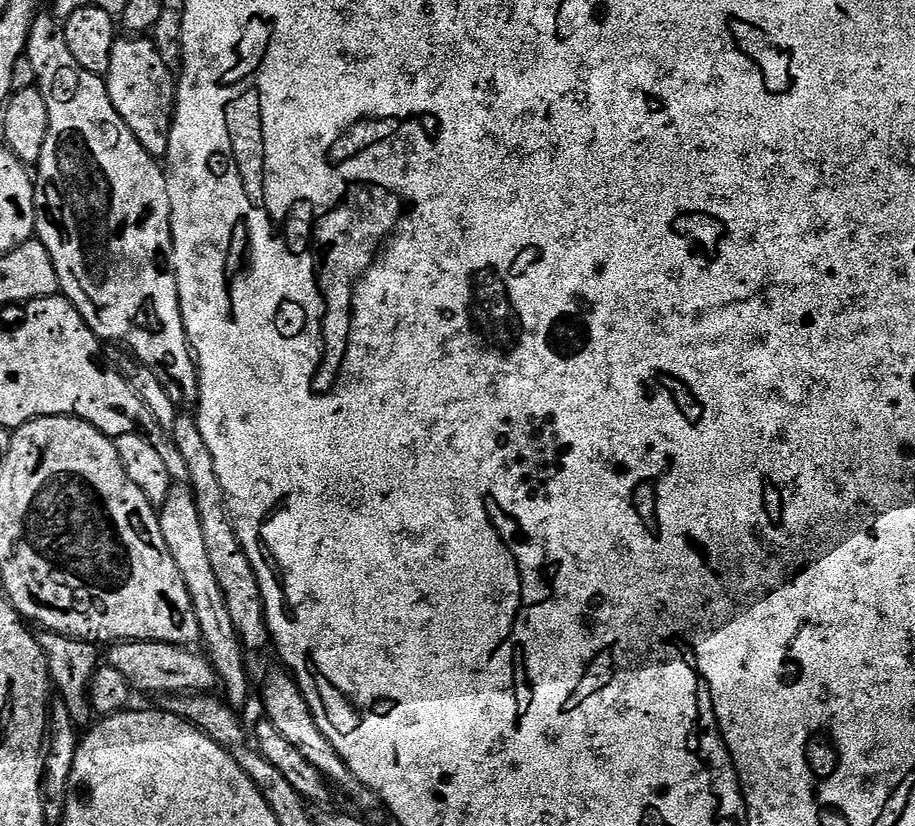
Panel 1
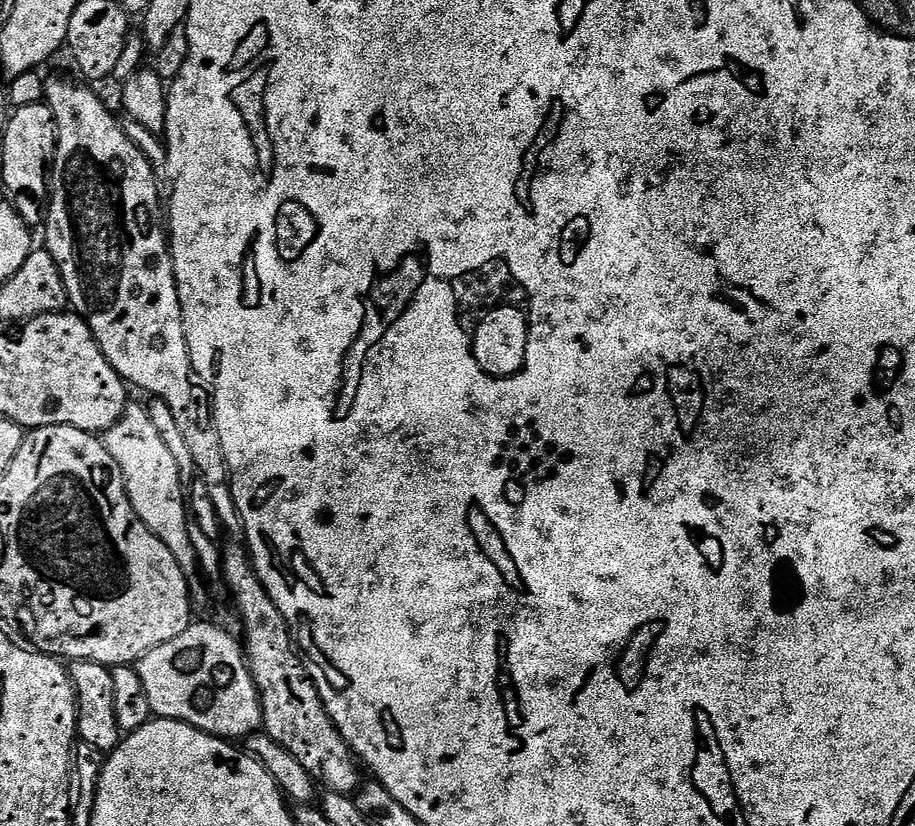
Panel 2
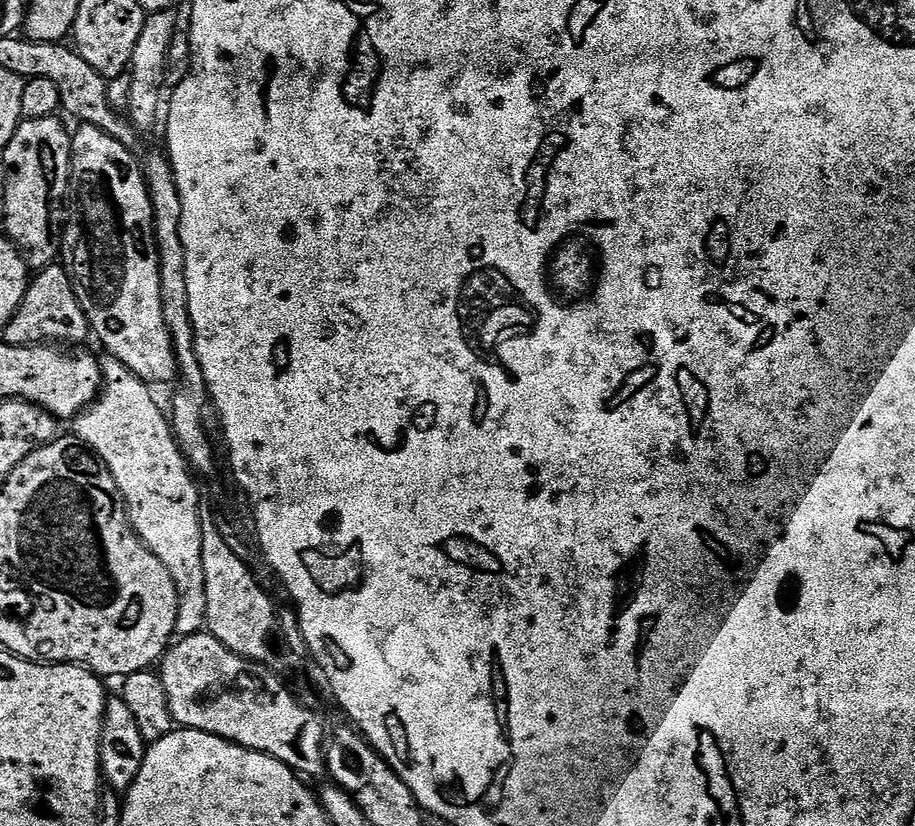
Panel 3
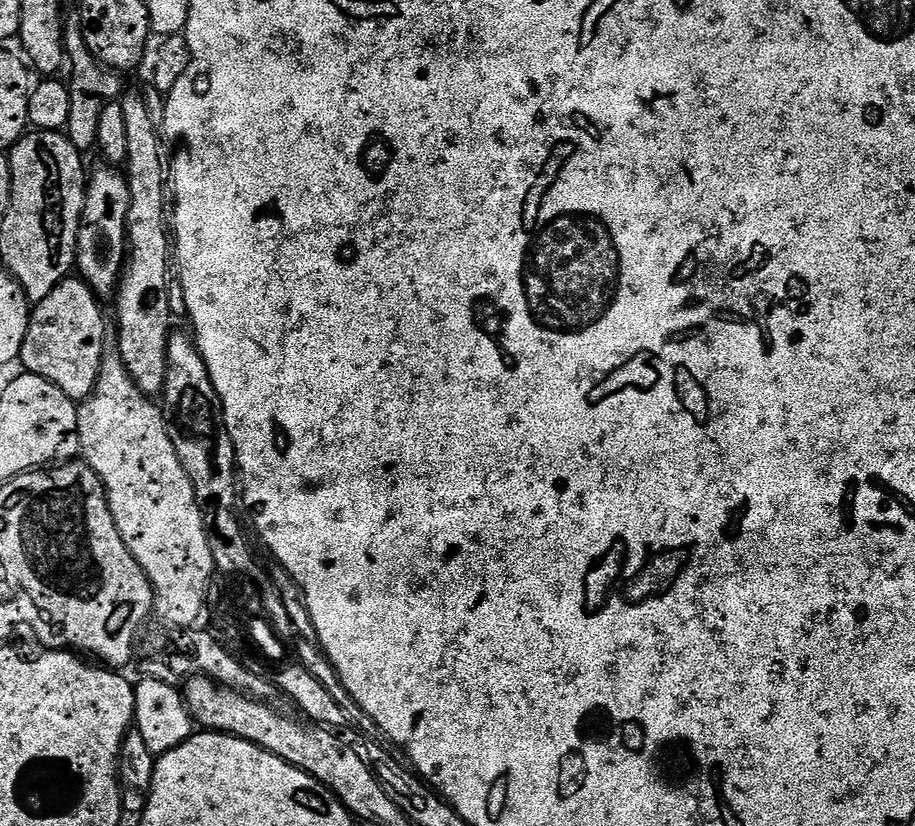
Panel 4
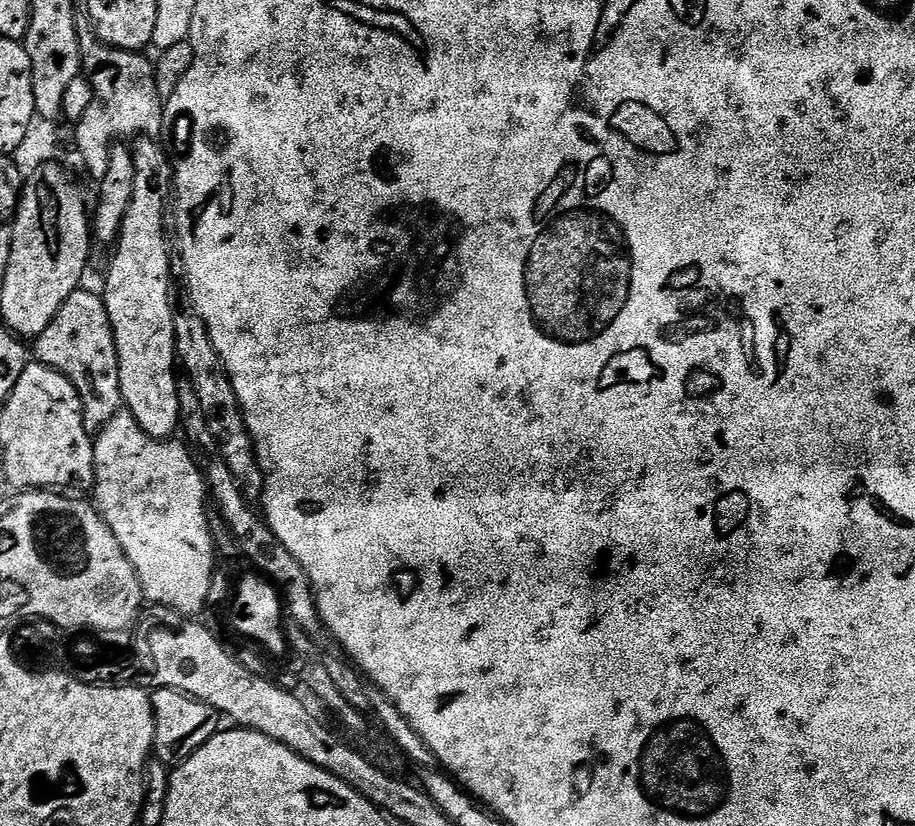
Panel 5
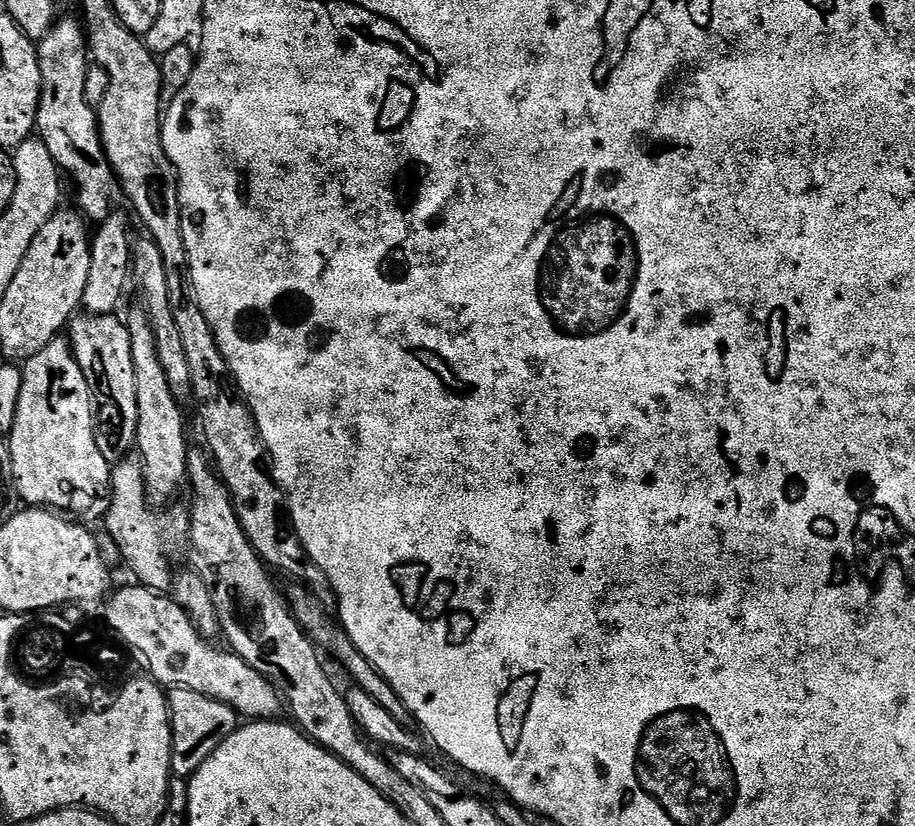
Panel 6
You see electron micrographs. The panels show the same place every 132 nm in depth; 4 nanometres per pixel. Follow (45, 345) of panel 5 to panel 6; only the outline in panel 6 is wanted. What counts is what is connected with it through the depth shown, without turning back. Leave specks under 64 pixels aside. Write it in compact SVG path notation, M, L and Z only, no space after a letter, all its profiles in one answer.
M80 314L70 324L72 353L78 366L82 366L82 374L94 397L94 423L98 450L102 450L102 458L106 458L112 466L119 464L135 449L138 430L138 386L134 376L134 354L127 323L118 317L116 314L110 316Z

